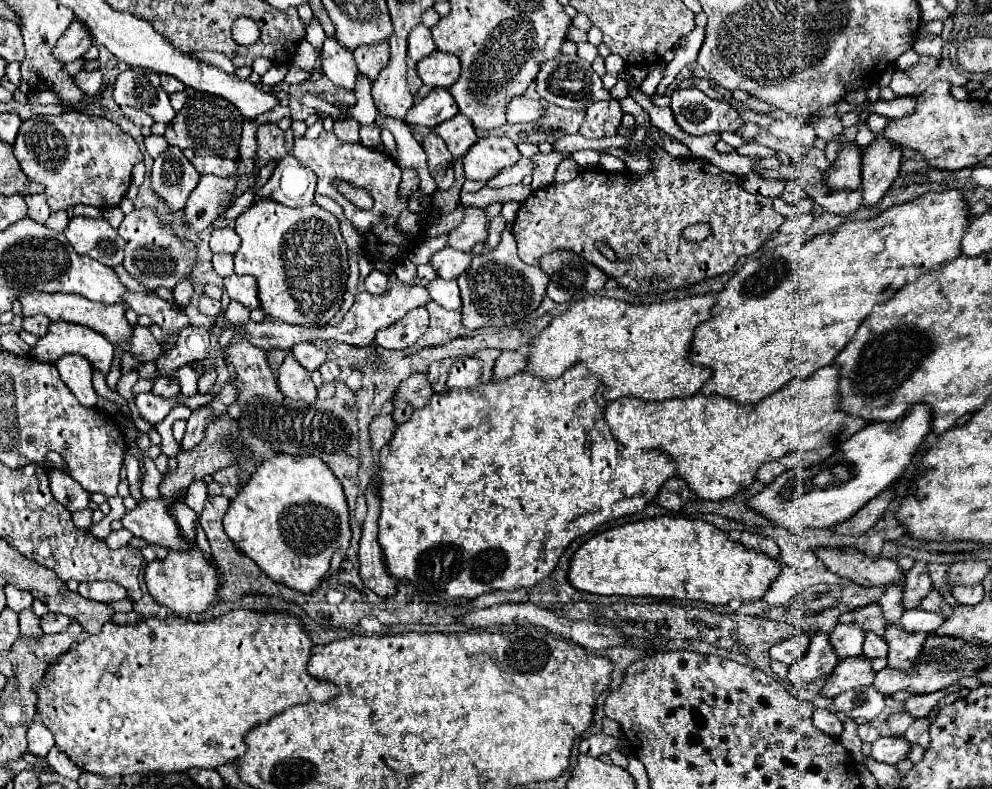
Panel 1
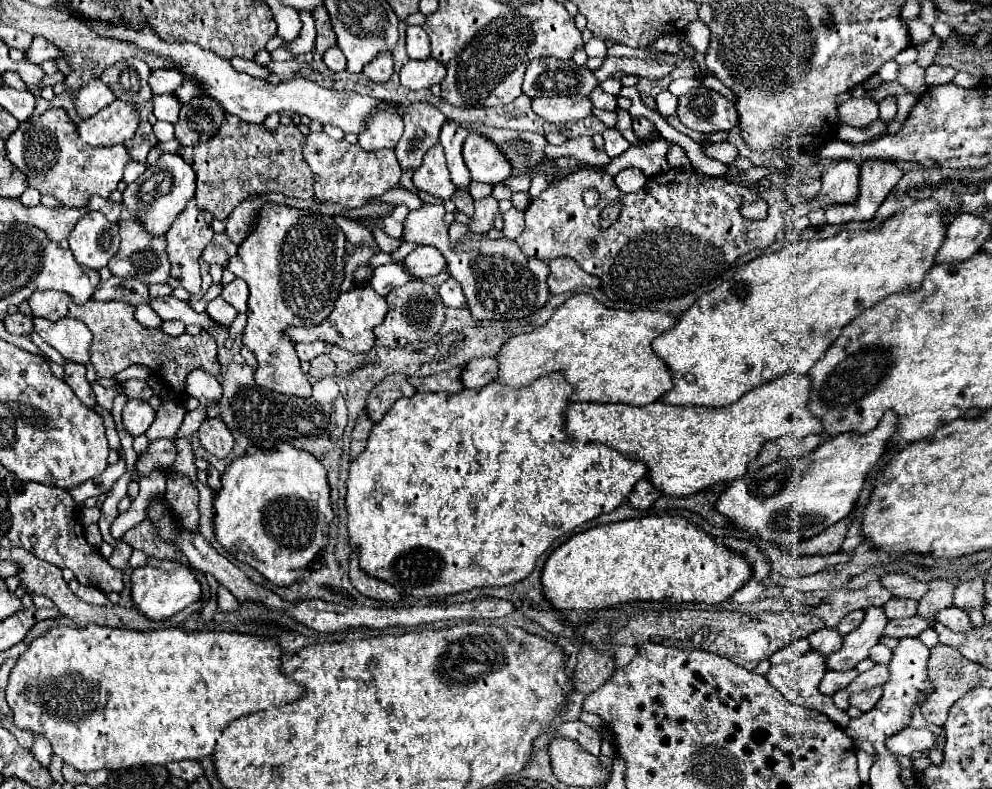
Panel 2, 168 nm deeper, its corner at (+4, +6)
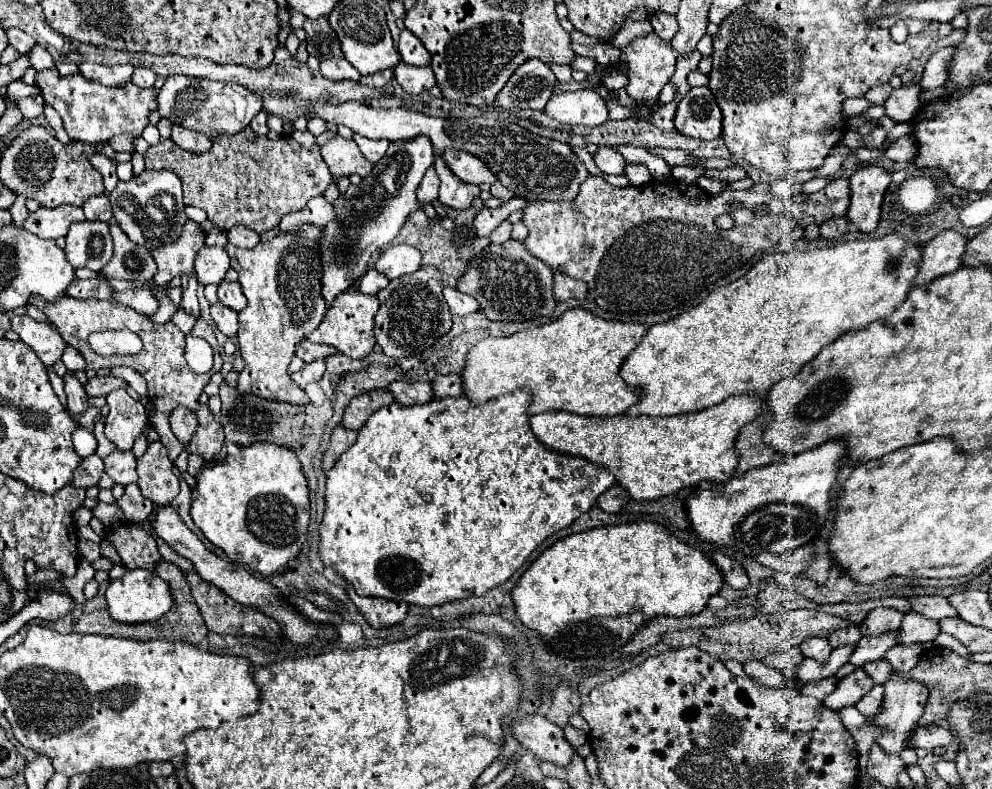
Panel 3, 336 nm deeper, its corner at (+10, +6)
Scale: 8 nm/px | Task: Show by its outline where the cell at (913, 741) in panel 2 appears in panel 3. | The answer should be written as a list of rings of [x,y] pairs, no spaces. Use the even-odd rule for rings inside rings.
[[[931,725],[931,727],[917,727],[917,733],[913,735],[909,747],[911,749],[917,749],[917,747],[923,747],[923,749],[935,749],[935,747],[947,747],[951,745],[955,739],[955,735],[945,729],[945,727],[937,727],[937,725]]]

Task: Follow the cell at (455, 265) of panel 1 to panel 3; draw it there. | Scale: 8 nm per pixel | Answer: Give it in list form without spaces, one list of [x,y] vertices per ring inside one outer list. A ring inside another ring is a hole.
[[[409,245],[387,247],[375,261],[375,269],[387,279],[397,279],[405,273],[413,273],[421,267],[421,253]]]

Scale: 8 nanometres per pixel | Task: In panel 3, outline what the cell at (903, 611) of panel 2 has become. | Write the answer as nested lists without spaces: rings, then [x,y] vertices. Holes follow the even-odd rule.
[[[877,609],[877,611],[871,611],[869,613],[869,619],[865,623],[859,625],[859,631],[861,635],[885,635],[885,633],[891,633],[891,631],[897,631],[901,627],[901,621],[903,621],[903,613],[901,611],[893,611],[893,609]]]

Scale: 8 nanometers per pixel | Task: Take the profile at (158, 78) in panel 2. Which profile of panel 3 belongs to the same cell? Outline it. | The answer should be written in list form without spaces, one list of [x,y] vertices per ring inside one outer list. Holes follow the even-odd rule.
[[[137,67],[131,75],[131,81],[137,85],[137,87],[153,87],[157,75],[145,67]]]

